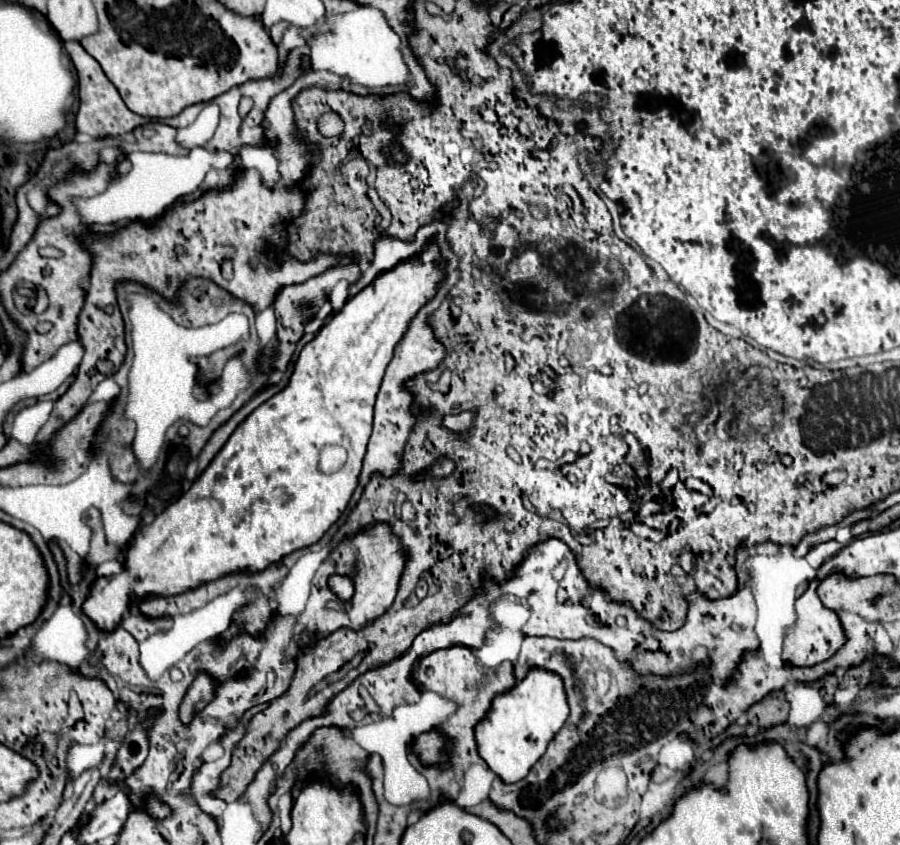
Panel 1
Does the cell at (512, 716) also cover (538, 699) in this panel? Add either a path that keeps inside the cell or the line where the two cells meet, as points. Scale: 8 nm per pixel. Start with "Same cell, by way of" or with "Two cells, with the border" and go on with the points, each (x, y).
Same cell, by way of (528, 711)

